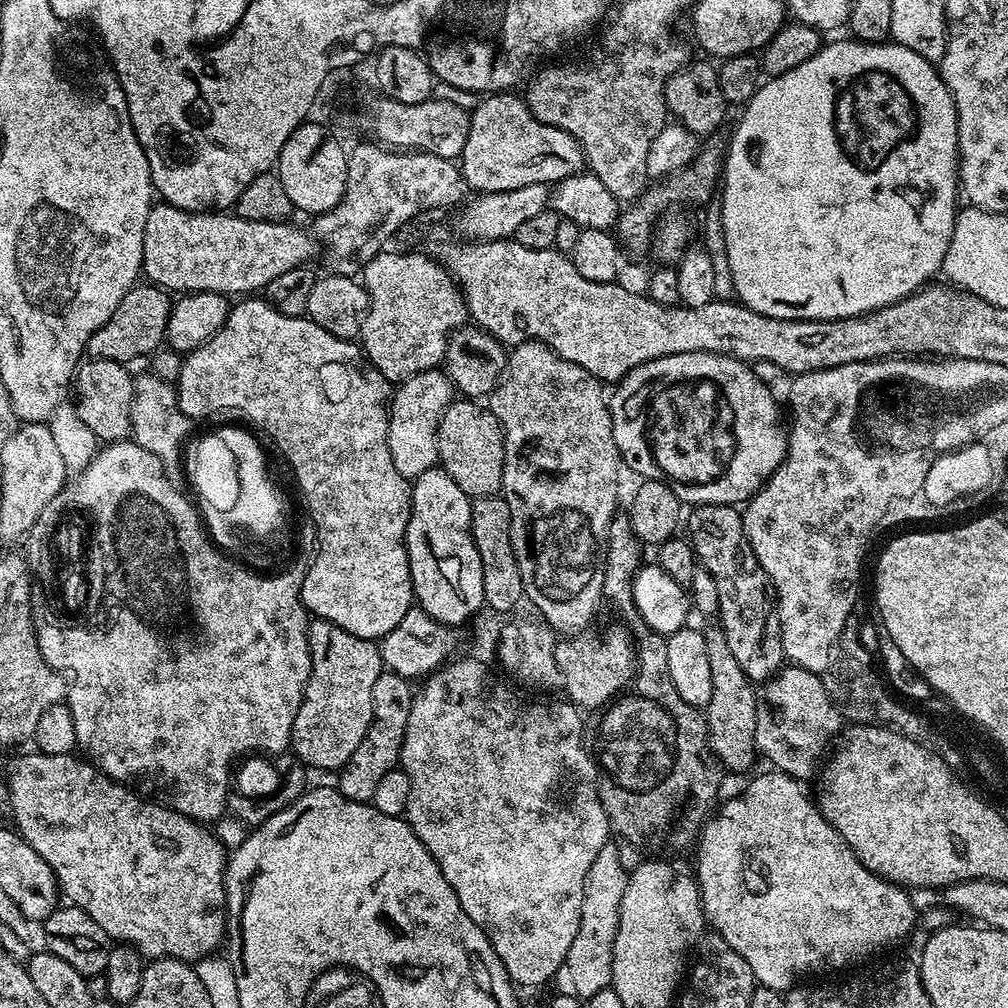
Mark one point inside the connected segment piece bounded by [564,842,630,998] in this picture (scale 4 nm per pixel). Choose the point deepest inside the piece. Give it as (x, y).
(589, 961)

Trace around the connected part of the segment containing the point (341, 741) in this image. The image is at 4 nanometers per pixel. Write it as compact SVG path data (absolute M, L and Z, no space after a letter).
M319 618L309 619L308 645L310 646L310 658L312 669L310 678L306 682L306 690L302 698L302 706L294 718L291 751L296 751L295 758L301 765L313 768L333 768L339 770L350 762L354 750L366 738L368 727L372 721L372 699L374 698L374 682L378 682L382 671L380 649L373 641L366 638L358 638L342 626L334 626L334 622Z

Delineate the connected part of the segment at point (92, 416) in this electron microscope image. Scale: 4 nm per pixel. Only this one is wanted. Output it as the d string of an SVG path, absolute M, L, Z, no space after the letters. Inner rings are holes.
M91 358L85 359L77 367L74 377L74 405L78 416L93 431L97 441L115 442L129 439L132 431L132 390L134 387L134 376L133 373L128 373L128 370L125 365L113 360L93 360Z

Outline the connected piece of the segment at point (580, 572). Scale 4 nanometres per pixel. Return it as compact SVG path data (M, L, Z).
M527 340L524 344L515 345L515 347L507 353L506 359L502 365L500 380L496 384L496 389L490 393L490 407L493 414L498 418L498 422L504 431L504 473L502 474L504 487L502 489L502 495L506 502L506 506L510 506L510 538L512 539L512 545L514 546L514 558L518 558L518 570L522 570L522 586L524 587L524 595L527 603L532 603L533 606L536 607L542 615L544 615L544 617L542 617L543 623L556 634L561 634L561 632L568 632L564 634L583 633L585 629L589 627L587 624L591 622L592 615L596 612L596 603L601 603L604 594L604 564L608 560L608 531L612 529L612 521L617 515L616 495L620 492L620 472L622 473L622 461L620 459L618 446L614 442L614 430L612 429L610 404L606 399L606 396L603 396L603 394L600 393L600 388L601 385L598 381L596 381L595 378L582 366L578 366L574 362L570 362L566 358L562 358L556 351L554 351L554 349L549 348L548 345L542 343L541 340Z

